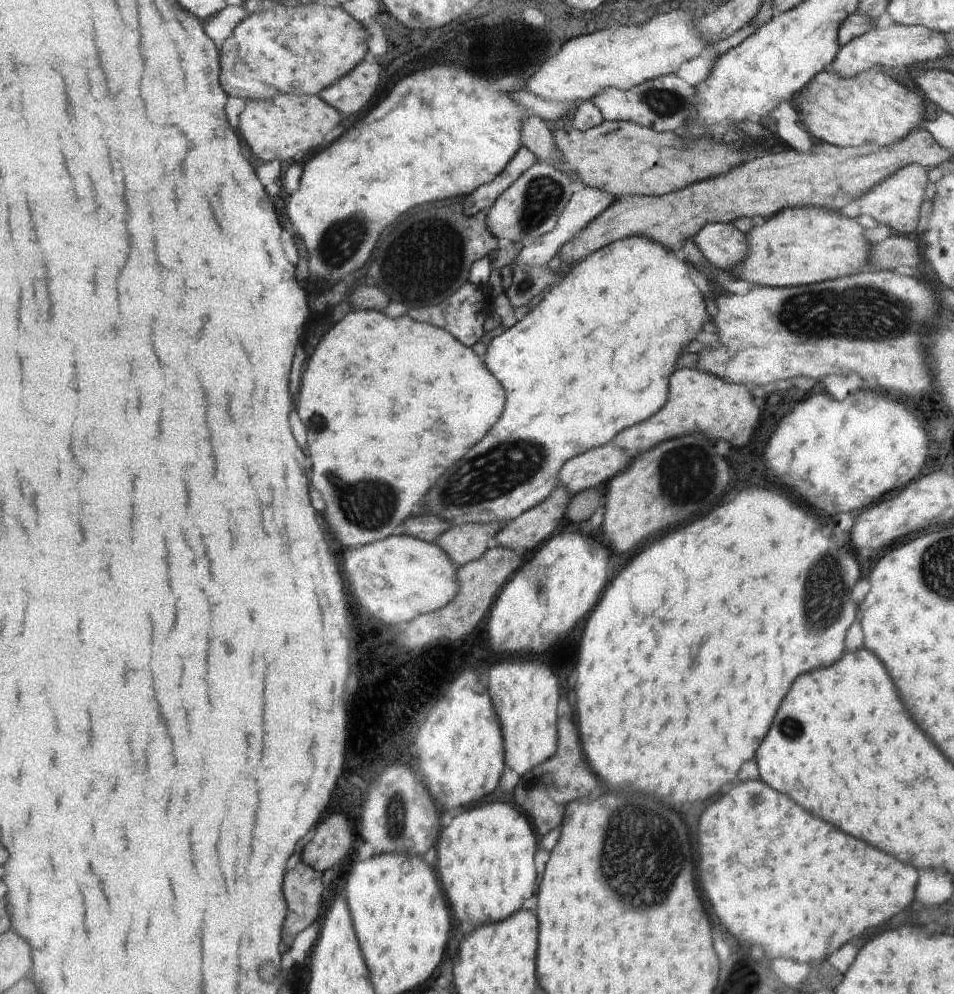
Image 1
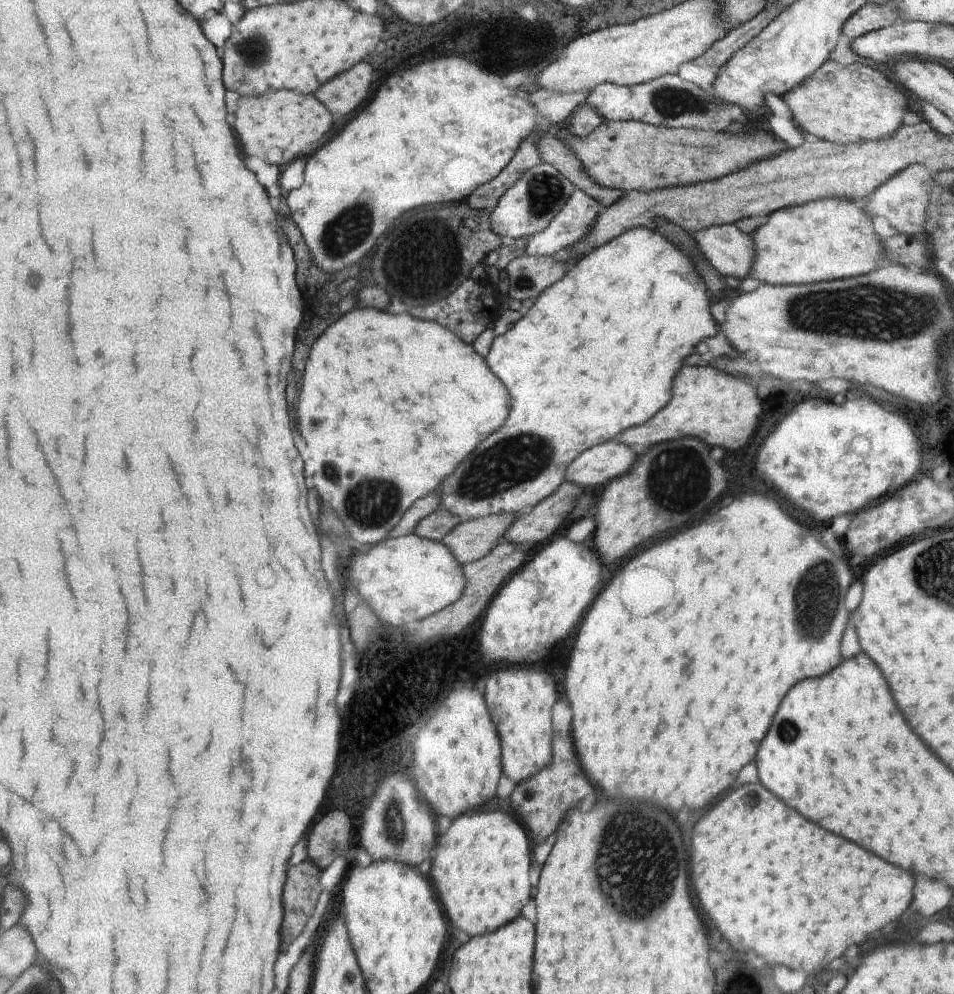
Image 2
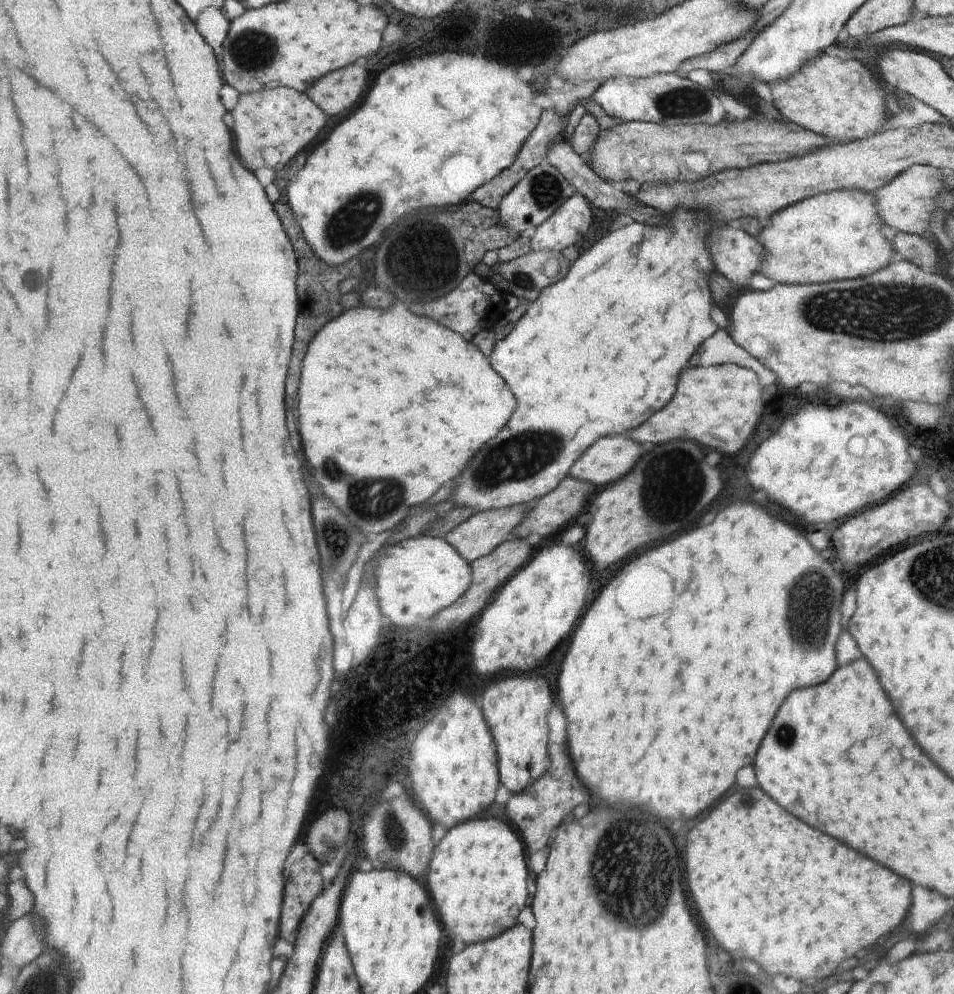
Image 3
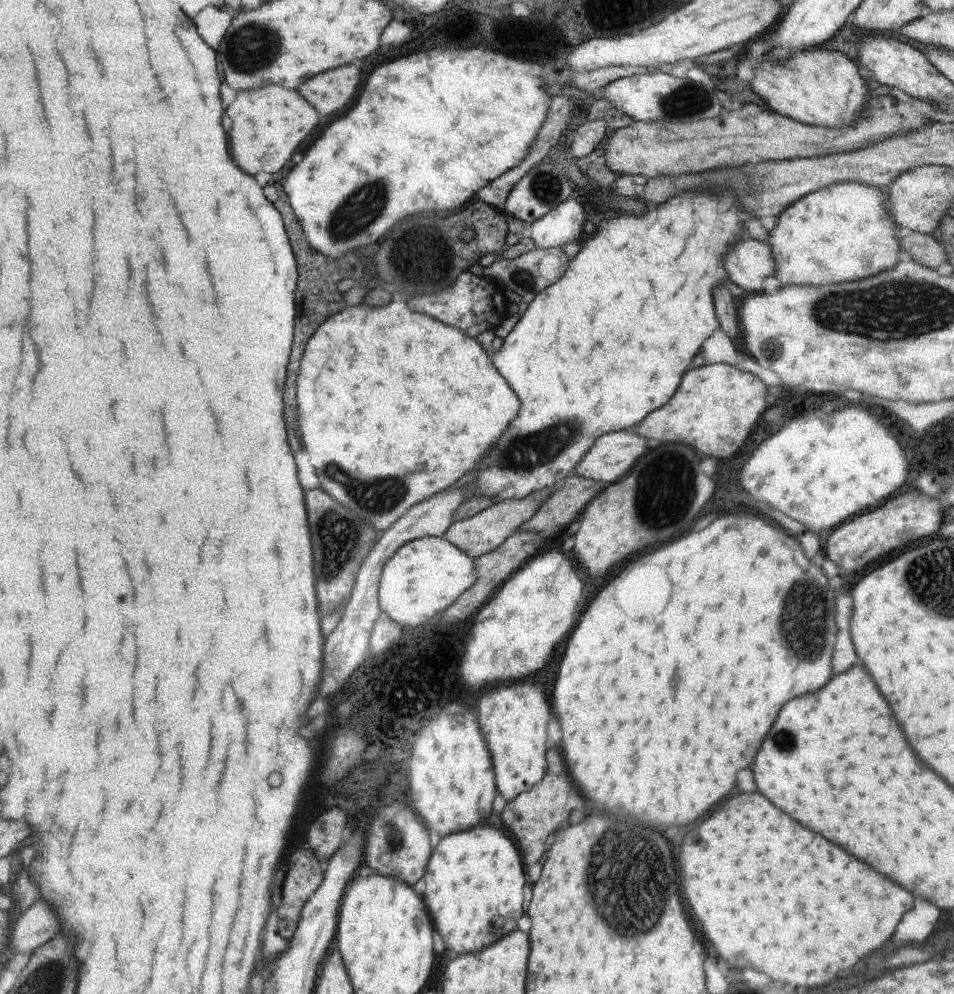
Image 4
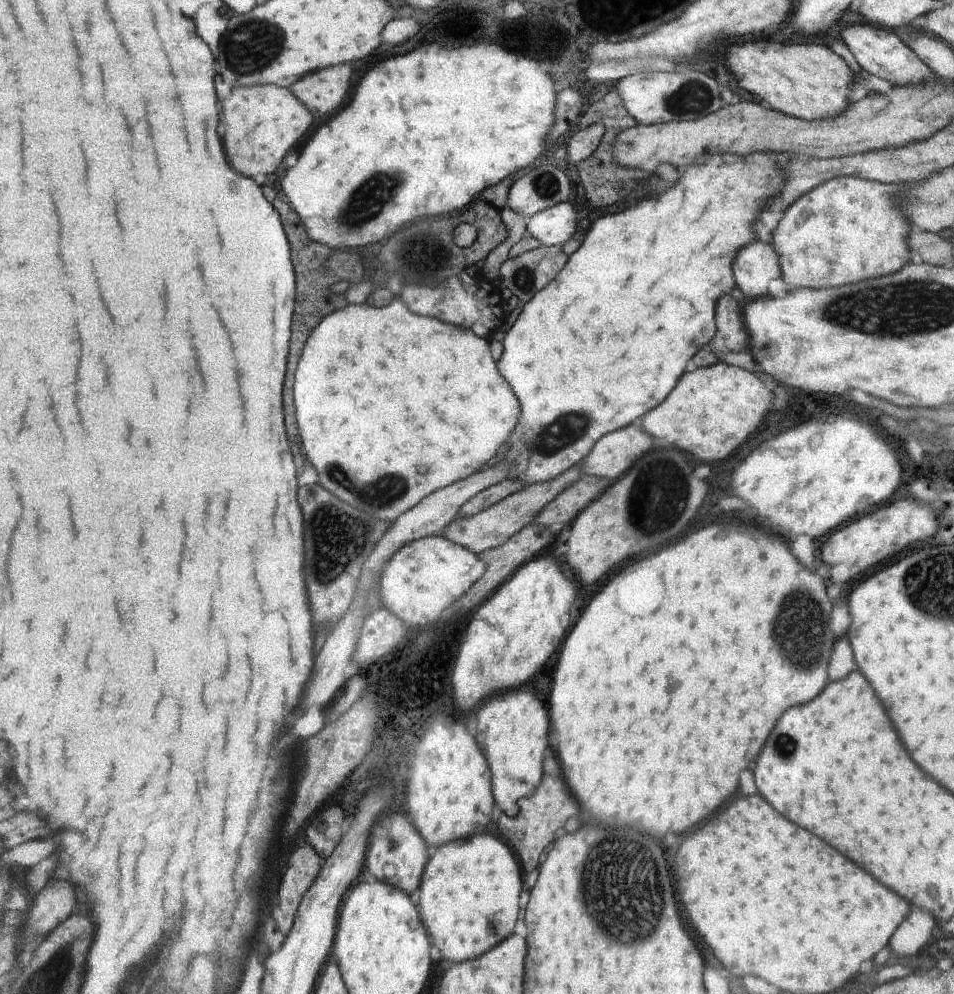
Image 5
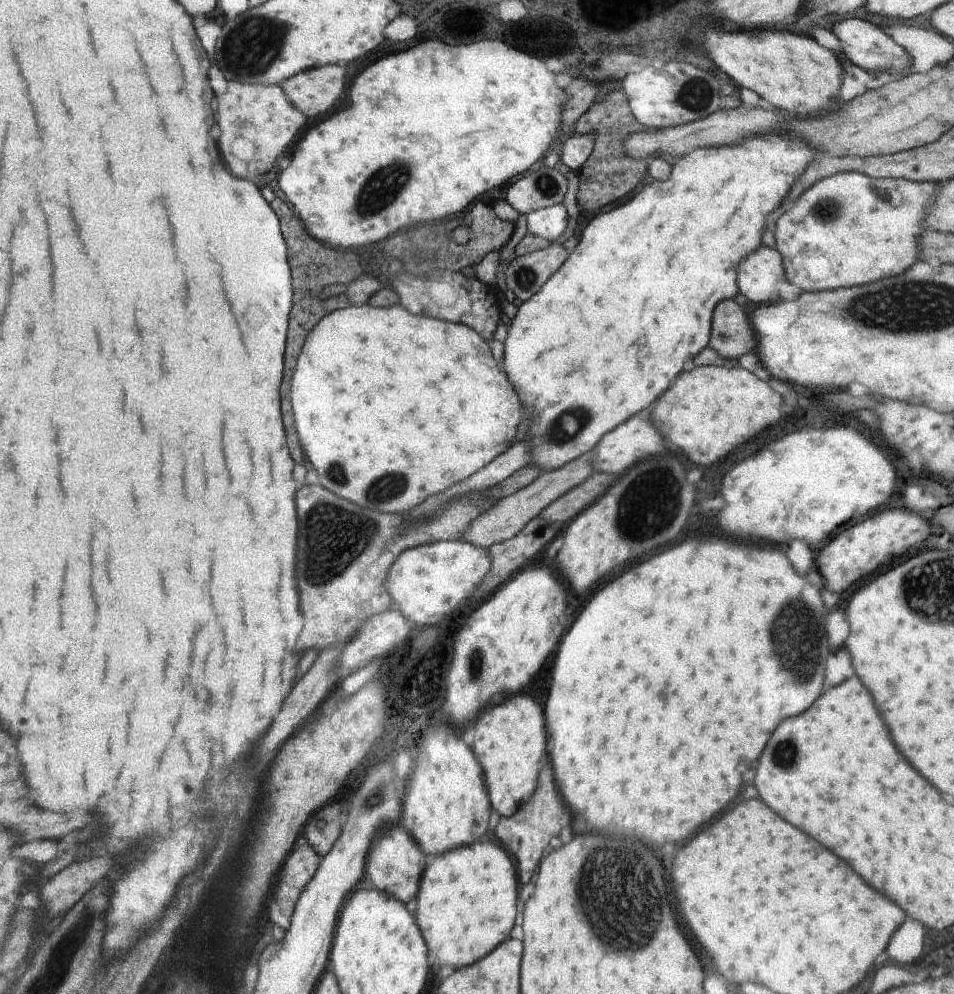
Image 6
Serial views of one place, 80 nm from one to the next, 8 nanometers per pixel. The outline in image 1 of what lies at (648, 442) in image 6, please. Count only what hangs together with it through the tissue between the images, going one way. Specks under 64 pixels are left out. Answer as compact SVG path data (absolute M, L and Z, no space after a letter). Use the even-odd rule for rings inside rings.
M610 442L567 460L559 470L558 483L575 495L611 480L624 472L631 461L624 450Z

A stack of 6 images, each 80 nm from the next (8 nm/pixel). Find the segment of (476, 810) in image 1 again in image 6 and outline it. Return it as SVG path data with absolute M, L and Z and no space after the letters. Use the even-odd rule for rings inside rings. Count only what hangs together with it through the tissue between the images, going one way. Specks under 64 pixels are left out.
M489 840L486 846L476 841L470 846L461 846L459 849L436 855L432 864L424 868L413 914L428 952L434 956L435 967L446 964L454 969L467 967L510 938L509 934L517 915L519 890L517 872L512 866L512 860L503 848L500 849Z

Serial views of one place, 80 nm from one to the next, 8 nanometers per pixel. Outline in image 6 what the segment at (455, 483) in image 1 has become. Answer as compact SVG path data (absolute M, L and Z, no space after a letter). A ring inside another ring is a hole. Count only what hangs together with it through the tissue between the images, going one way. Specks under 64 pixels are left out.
M786 131L750 135L739 145L696 147L671 165L671 174L667 180L652 181L624 204L608 212L600 212L589 222L566 262L548 278L534 296L518 307L515 317L508 322L504 341L505 359L501 367L522 398L524 409L526 405L532 409L532 424L524 438L524 441L528 439L533 446L533 460L530 464L538 465L543 472L554 470L568 461L573 461L577 456L592 451L607 432L626 422L628 418L646 412L646 408L665 392L677 374L686 370L693 358L709 346L714 309L721 300L734 299L739 292L737 266L762 246L762 234L767 228L766 216L780 206L782 198L789 193L788 186L791 188L799 179L809 162L820 157L822 154L812 145Z

